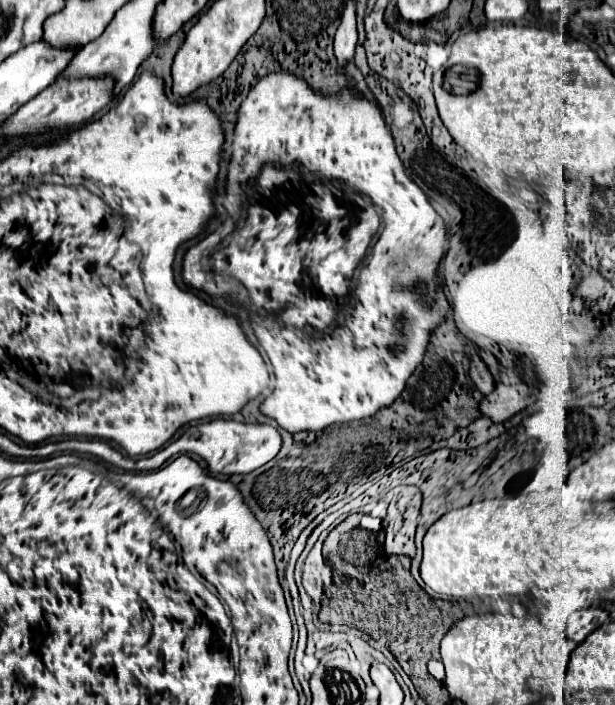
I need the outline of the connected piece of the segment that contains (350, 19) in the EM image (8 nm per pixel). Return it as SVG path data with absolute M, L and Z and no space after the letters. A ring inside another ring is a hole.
M348 2L346 12L342 16L342 24L334 37L334 53L340 66L346 66L354 58L354 48L358 42L356 34L356 4Z

